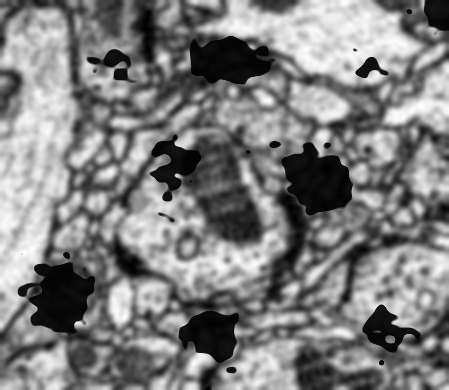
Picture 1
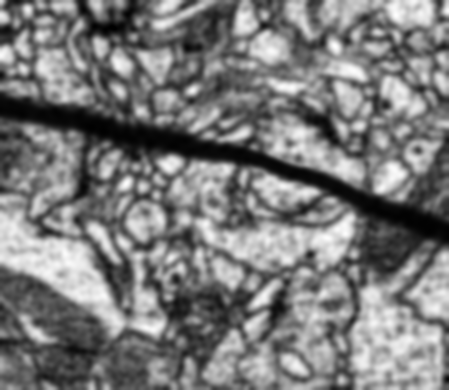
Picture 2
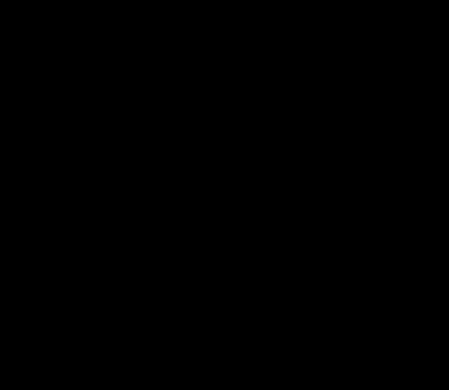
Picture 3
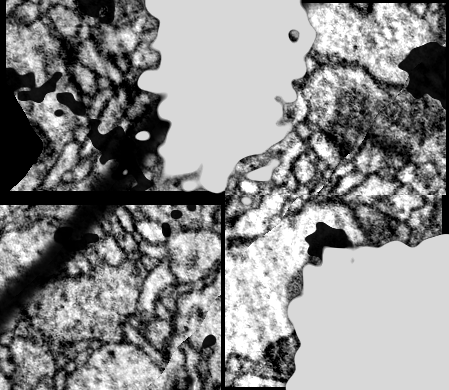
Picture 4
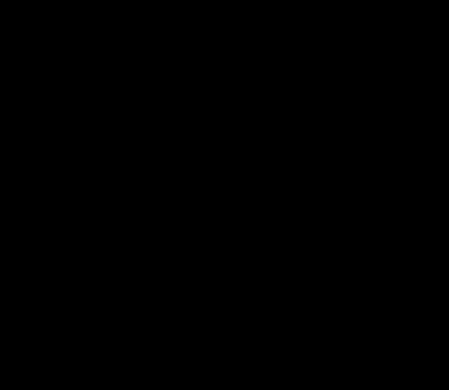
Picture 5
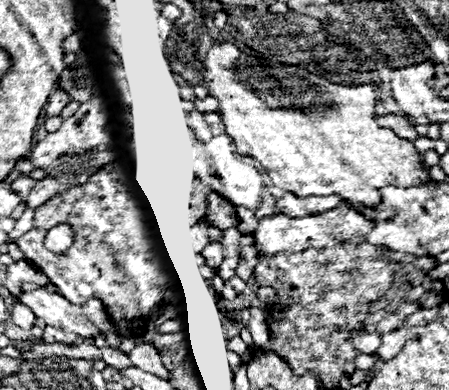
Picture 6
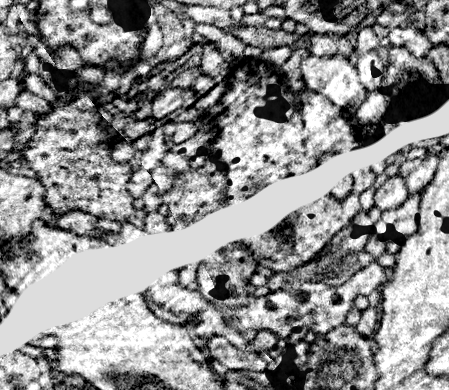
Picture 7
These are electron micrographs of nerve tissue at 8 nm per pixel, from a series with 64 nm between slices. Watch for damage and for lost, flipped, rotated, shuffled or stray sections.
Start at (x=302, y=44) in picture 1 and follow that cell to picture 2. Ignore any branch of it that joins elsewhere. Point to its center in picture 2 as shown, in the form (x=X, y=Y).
(x=60, y=290)

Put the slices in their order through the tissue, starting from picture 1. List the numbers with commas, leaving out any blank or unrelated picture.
1, 4, 7, 6, 2

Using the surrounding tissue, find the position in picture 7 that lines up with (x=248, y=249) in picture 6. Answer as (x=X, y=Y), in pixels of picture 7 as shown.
(x=138, y=194)

